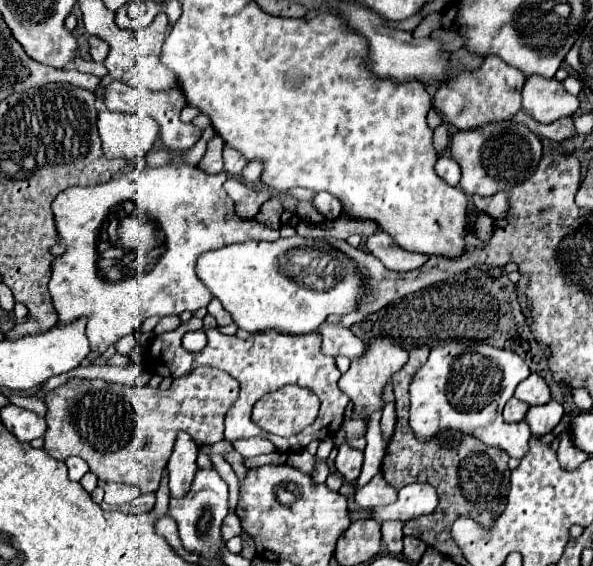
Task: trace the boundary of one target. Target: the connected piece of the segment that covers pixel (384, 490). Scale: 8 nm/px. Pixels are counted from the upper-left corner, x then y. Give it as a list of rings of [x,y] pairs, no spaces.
[[[378,472],[366,486],[358,488],[354,498],[356,498],[356,504],[360,508],[376,508],[376,506],[384,506],[384,504],[392,504],[396,500],[396,494],[398,490],[394,486],[390,486],[384,476]]]

